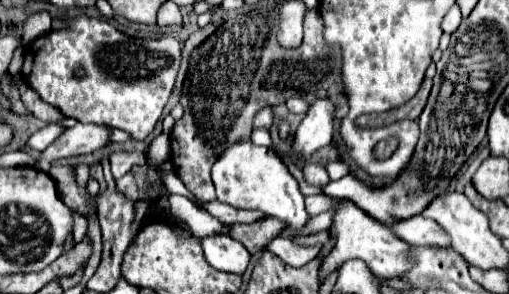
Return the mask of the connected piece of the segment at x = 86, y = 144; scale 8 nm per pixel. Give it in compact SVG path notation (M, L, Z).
M76 124L68 130L64 130L46 150L42 150L36 158L36 168L48 172L50 164L54 160L60 158L68 158L68 156L78 156L78 154L90 154L100 150L102 146L110 144L110 134L112 134L112 126L104 126L104 124Z

